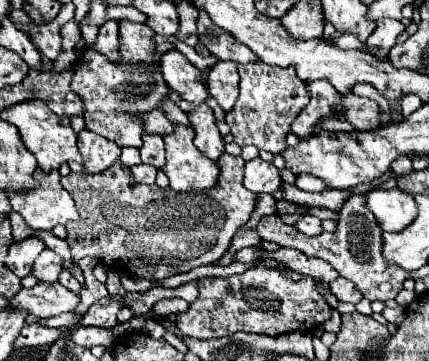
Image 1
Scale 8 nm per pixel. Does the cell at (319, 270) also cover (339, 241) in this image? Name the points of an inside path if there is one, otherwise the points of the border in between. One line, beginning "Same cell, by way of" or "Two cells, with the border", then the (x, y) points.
Two cells, with the border (281, 247), (300, 249), (305, 255), (324, 259), (329, 265), (334, 267), (338, 276)

